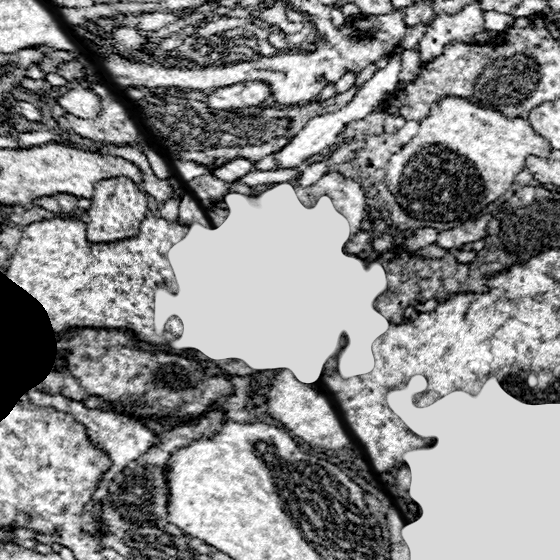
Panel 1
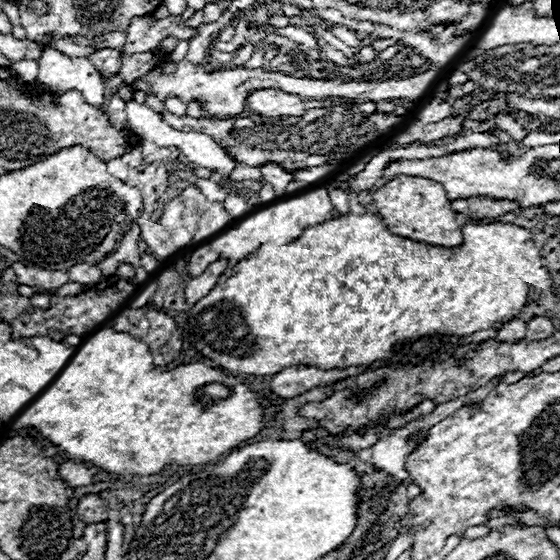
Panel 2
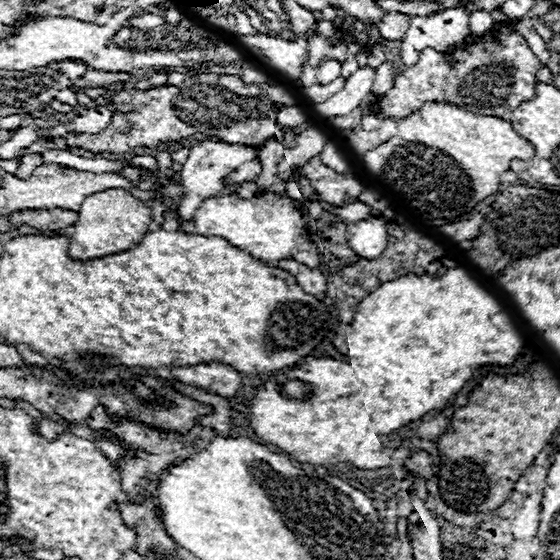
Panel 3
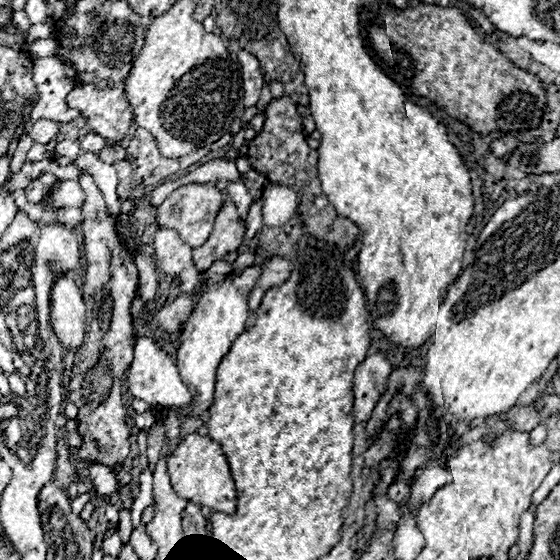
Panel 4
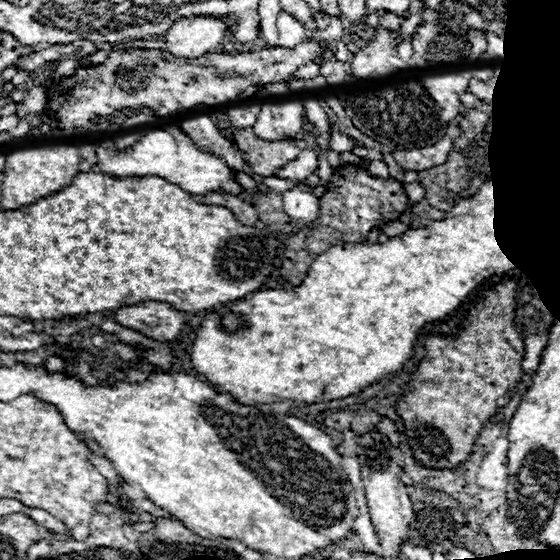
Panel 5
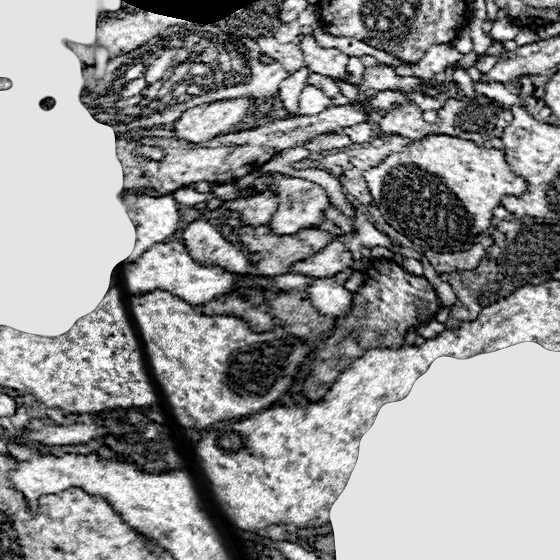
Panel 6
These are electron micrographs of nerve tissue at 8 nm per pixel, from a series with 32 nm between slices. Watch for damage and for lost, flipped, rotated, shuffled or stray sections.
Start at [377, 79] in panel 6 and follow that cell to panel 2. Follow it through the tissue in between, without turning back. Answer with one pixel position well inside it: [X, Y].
[107, 61]

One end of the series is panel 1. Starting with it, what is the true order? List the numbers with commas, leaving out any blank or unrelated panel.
1, 2, 3, 4, 5, 6

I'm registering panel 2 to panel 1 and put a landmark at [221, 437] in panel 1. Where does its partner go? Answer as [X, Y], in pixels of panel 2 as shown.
[301, 456]

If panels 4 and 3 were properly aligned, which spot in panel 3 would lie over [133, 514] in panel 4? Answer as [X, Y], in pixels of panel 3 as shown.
[62, 155]

